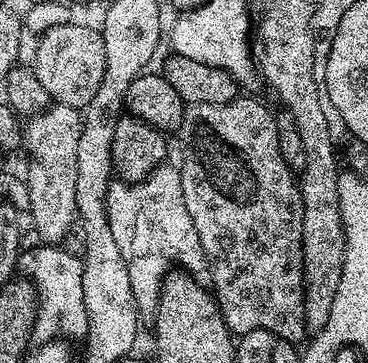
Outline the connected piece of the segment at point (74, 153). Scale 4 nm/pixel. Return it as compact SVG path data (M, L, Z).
M60 101L54 102L52 105L45 108L44 111L34 114L33 119L29 124L27 122L23 127L23 143L27 148L30 147L33 152L29 155L29 211L33 214L33 223L31 223L32 230L36 231L40 240L43 240L46 244L57 245L62 242L61 238L68 233L69 230L74 230L75 224L78 222L77 218L77 206L75 205L75 181L77 180L77 162L79 161L79 137L81 136L81 124L83 122L83 115L80 110L66 103Z

